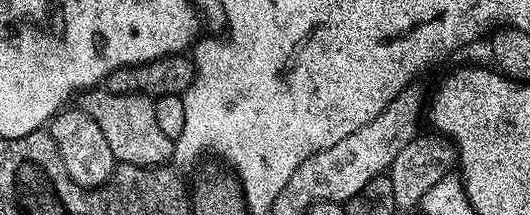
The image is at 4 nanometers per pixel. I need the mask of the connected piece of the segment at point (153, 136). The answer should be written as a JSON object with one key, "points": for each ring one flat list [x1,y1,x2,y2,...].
{"points":[[91,88,81,95,82,102,80,108,96,124,100,124,100,132,104,132,109,146,112,148,112,156,115,163,136,164,137,166,164,166,175,157,174,144,175,139,164,136,164,131,160,129,160,123,156,121,156,108,154,99,144,94,113,94,112,91,105,88]]}

